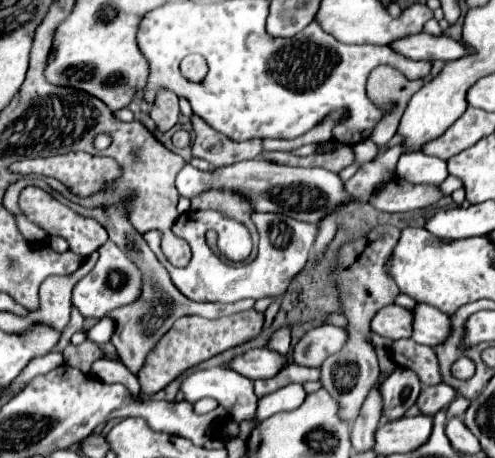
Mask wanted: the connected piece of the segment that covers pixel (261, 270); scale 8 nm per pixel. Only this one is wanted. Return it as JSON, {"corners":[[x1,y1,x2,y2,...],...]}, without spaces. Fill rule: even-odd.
{"corners":[[192,211,185,212,179,216,179,220,173,224,173,234,183,238,187,244,191,244,191,252,193,258,185,268,175,268,173,264,169,264,169,260,165,256,161,256,161,234,151,230,145,236,149,248,155,252,157,260,169,270,169,276,173,280,173,284,179,288,181,294,185,294,187,298,195,300,195,302,239,302,243,298,265,298,265,296,281,296,291,278,303,270,309,250,315,242,315,234,317,234,317,226,313,224,305,224,299,220,293,220,285,214,261,214,255,212,255,226,259,232,259,254,257,258,247,264,245,268,239,266,227,266,225,262,219,262,219,258,209,250,209,246,205,244,205,235,211,226,211,220,205,220,205,211],[193,214,193,216,191,216],[189,218,189,220,187,220]]}

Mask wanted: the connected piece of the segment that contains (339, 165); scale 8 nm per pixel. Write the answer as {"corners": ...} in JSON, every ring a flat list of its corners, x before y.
{"corners":[[339,146,329,154,311,154,311,166,327,168,329,172,339,172,349,164,353,164,353,150,347,146]]}

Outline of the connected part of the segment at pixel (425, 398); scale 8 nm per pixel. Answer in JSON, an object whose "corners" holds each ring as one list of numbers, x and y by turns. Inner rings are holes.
{"corners":[[435,384,435,386,425,386,419,394,417,406,423,416,433,416,441,408,447,408,451,400,457,396,457,392,447,386,447,384]]}

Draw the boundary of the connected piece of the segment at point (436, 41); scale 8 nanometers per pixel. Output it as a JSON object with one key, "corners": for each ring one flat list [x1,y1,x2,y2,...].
{"corners":[[419,32,417,36,405,36,405,40,393,40,389,48,395,48,401,56,413,60,455,60,467,54,467,48,461,42,455,42,447,36,431,36]]}

